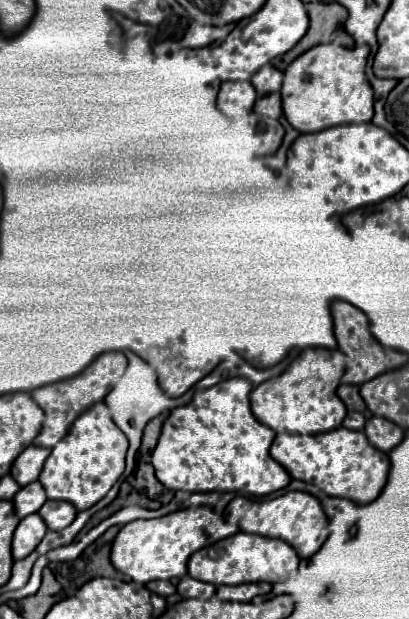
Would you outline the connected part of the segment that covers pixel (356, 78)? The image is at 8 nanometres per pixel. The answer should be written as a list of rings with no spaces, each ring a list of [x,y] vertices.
[[[326,43],[300,55],[286,69],[280,89],[282,111],[288,123],[300,133],[316,133],[336,125],[372,121],[374,97],[364,73],[368,53],[368,45],[346,49],[338,43]]]

